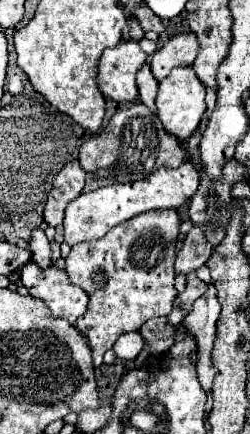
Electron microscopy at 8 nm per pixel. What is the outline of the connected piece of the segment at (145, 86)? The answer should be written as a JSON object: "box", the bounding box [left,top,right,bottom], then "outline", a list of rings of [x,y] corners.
{"box":[137,62,159,110],"outline":[[[145,62],[145,66],[141,68],[141,72],[137,74],[137,86],[139,86],[139,100],[141,100],[145,106],[149,106],[151,110],[155,110],[155,96],[157,96],[159,82],[153,78],[147,62]]]}

